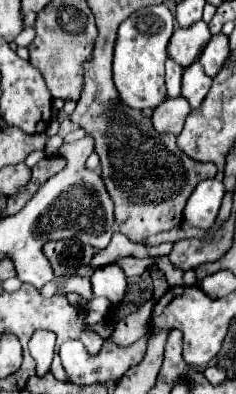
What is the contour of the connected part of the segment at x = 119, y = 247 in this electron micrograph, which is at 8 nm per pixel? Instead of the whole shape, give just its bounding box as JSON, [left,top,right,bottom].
[89,232,174,269]

